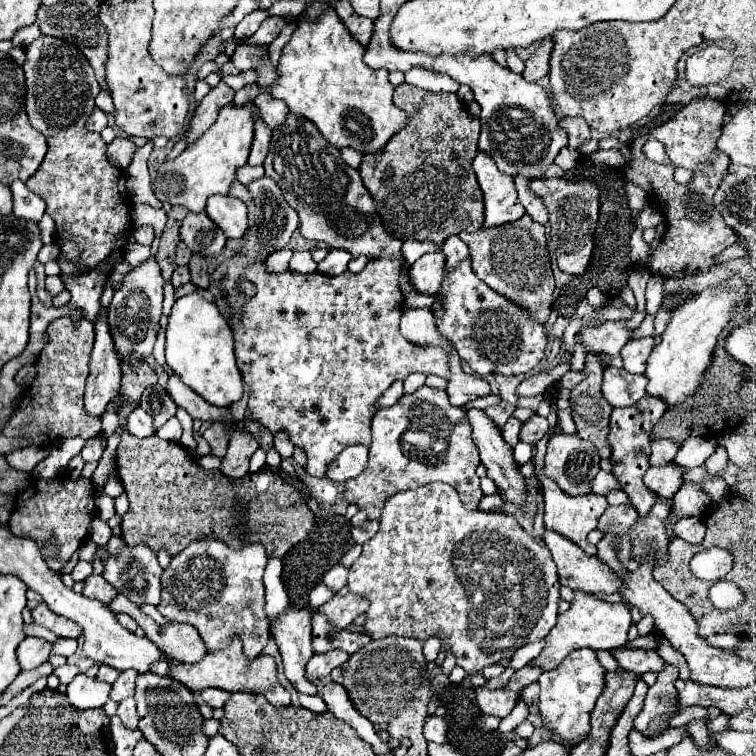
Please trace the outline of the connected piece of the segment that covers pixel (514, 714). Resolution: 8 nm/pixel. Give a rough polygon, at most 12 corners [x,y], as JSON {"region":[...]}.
{"region":[[526,705],[516,707],[500,721],[502,733],[510,733],[528,717]]}

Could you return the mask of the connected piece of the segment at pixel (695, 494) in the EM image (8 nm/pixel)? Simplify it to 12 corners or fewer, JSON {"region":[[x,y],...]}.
{"region":[[686,483],[674,495],[666,533],[670,539],[678,519],[704,515],[708,495],[696,483]]}

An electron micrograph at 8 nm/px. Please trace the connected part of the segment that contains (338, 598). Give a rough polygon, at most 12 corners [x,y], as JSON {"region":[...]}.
{"region":[[352,593],[334,595],[320,605],[330,625],[344,629],[366,611],[366,601]]}

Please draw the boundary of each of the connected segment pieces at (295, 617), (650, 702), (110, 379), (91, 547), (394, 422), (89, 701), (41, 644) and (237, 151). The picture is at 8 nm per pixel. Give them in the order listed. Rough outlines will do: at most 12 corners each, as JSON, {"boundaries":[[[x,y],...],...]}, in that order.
{"boundaries":[[[310,609],[286,611],[270,625],[288,681],[314,695],[304,677],[312,657]],[[666,665],[648,689],[644,709],[634,719],[636,731],[650,733],[650,723],[662,721],[662,735],[678,713],[674,681],[678,669]],[[106,311],[98,315],[84,407],[102,417],[120,391]],[[86,539],[80,547],[80,559],[92,563],[96,555],[96,545]],[[420,387],[372,419],[346,501],[380,519],[398,491],[442,481],[482,499],[462,407]],[[80,673],[68,683],[76,709],[104,707],[110,685]],[[26,637],[18,647],[22,669],[46,663],[52,643]],[[226,105],[216,123],[160,165],[162,203],[200,213],[228,195],[254,141],[256,105]]]}

